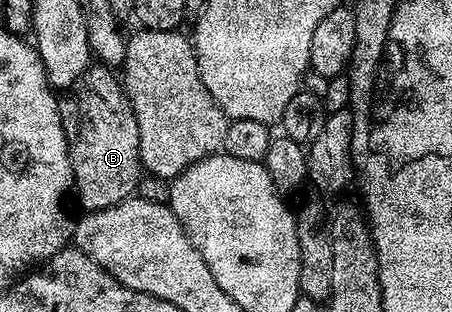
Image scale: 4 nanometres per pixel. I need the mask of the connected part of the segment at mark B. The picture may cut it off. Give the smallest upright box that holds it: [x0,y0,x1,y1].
[69,65,142,211]

